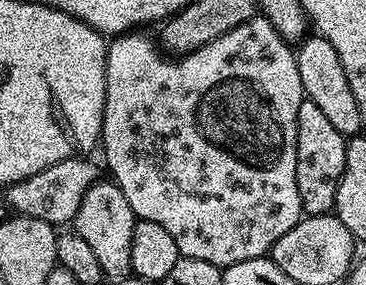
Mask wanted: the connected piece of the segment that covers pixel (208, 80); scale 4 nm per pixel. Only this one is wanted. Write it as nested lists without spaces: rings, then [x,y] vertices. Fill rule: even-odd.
[[[260,16],[239,24],[239,28],[189,54],[166,56],[154,39],[153,42],[145,32],[119,34],[108,43],[105,51],[105,119],[101,125],[100,145],[105,146],[105,162],[113,173],[110,174],[112,181],[117,183],[123,196],[127,196],[127,204],[131,204],[138,219],[159,224],[175,239],[175,248],[179,248],[183,258],[207,260],[207,264],[224,268],[243,260],[266,257],[272,251],[275,240],[279,240],[283,232],[291,232],[291,228],[295,228],[303,216],[299,184],[295,180],[295,164],[299,104],[306,97],[303,80],[299,80],[299,64],[294,47],[284,42],[271,23]]]

